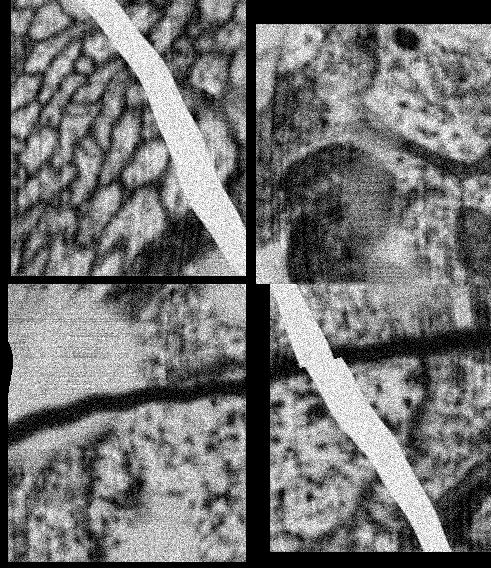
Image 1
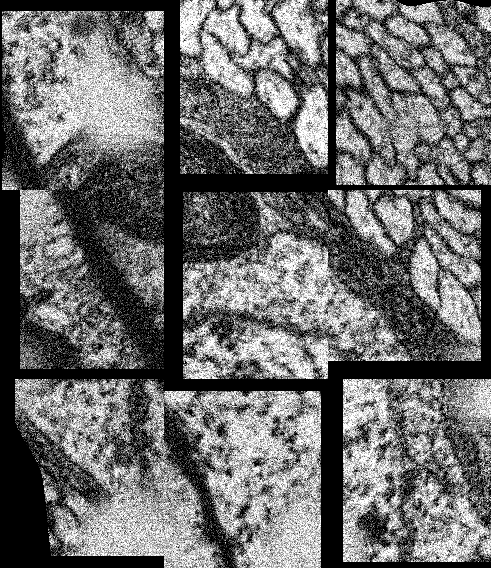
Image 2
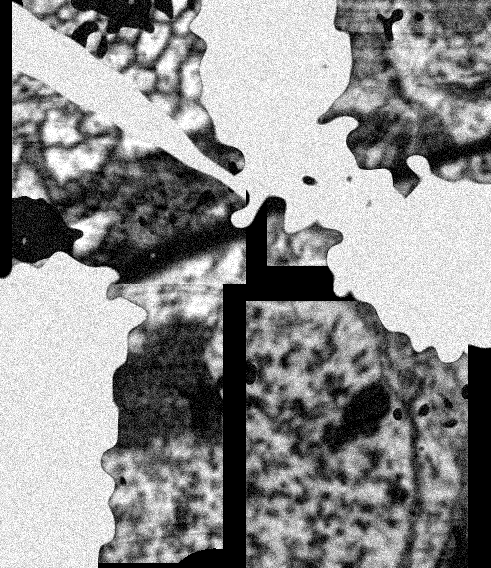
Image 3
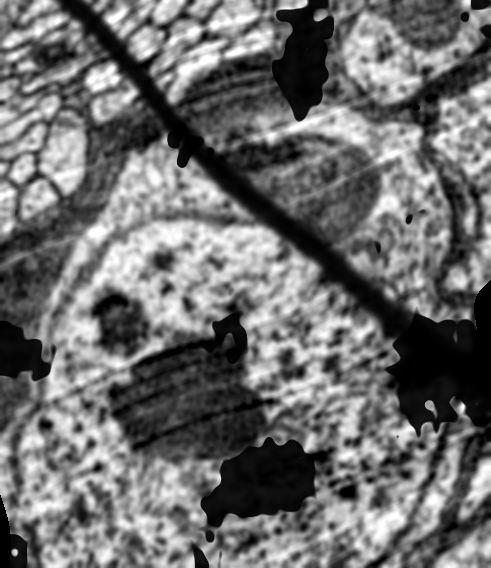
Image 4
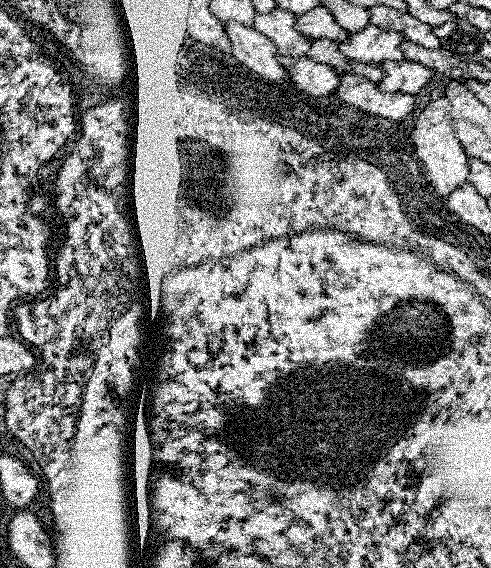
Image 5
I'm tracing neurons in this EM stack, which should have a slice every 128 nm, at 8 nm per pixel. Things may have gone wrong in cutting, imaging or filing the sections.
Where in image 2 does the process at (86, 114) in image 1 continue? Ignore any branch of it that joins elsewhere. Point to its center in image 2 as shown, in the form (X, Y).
(430, 131)

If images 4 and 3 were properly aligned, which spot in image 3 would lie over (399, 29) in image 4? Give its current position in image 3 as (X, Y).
(429, 8)

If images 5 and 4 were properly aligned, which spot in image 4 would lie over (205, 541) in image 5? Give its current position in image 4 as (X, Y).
(275, 528)

